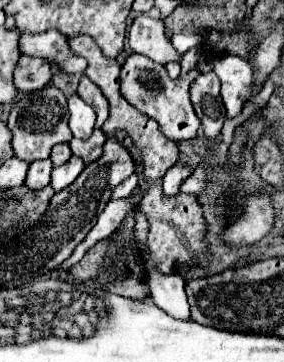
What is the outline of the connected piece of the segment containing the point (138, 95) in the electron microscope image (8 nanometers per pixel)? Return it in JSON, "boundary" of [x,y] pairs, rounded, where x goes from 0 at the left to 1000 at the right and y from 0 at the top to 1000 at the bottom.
{"boundary":[[[468,146],[447,157],[440,180],[426,185],[426,257],[482,307],[496,307],[525,329],[546,329],[560,340],[560,356],[574,362],[574,373],[595,378],[602,390],[680,384],[694,373],[694,356],[708,340],[680,307],[680,285],[665,273],[665,240],[701,202],[708,202],[708,191],[687,185],[687,191],[673,191],[673,202],[602,218],[574,180],[532,169],[511,152]]]}

